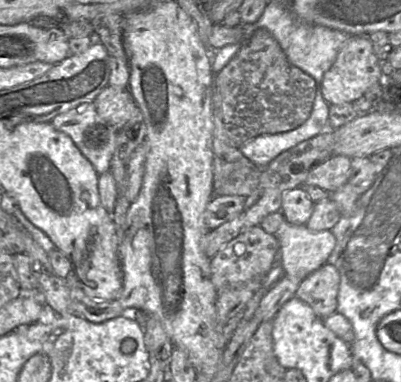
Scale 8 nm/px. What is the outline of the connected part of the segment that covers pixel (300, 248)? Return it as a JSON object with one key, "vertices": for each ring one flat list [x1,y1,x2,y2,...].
{"vertices":[[285,222,276,234,279,244,279,264,283,274,304,280,327,263,336,239,330,230,313,231,306,225]]}

